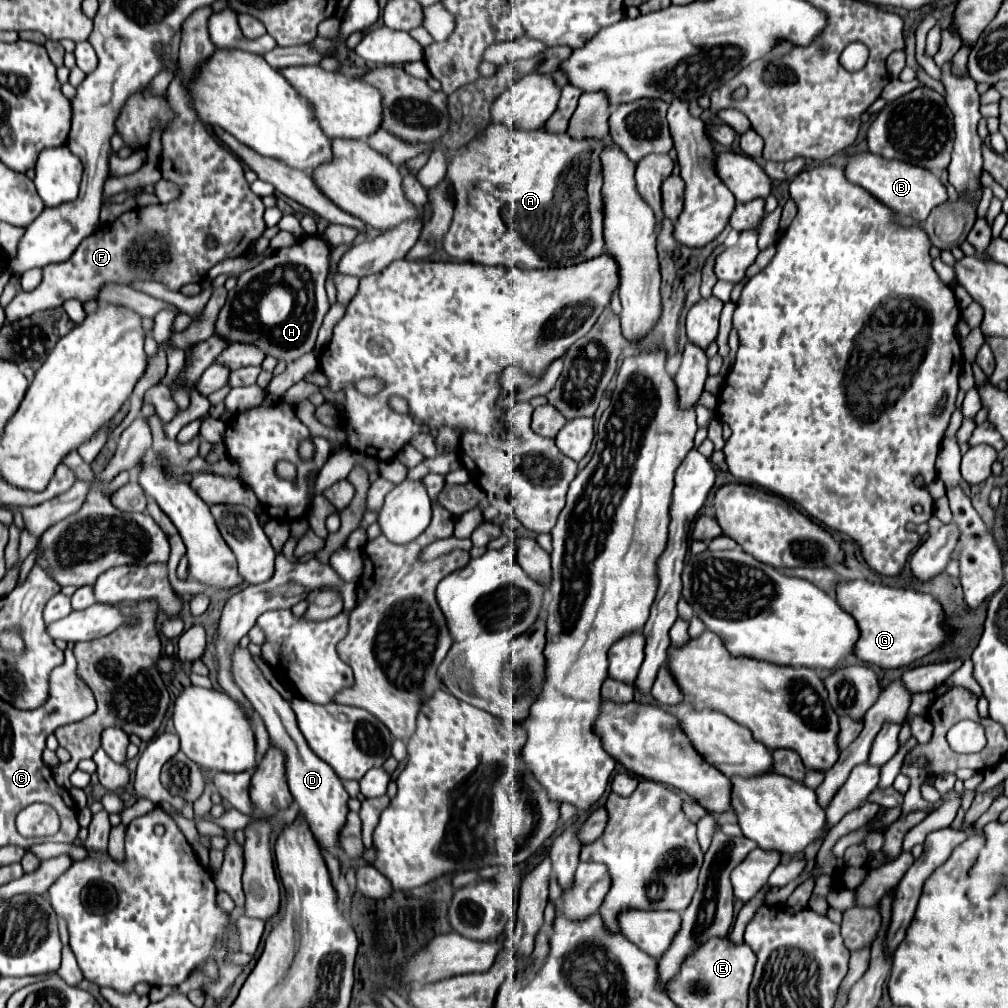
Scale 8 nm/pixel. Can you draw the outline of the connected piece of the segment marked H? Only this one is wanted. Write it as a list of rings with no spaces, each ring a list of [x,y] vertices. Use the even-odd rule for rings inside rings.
[[[316,236],[298,238],[292,248],[280,248],[262,264],[237,278],[236,288],[228,292],[228,300],[218,312],[214,332],[228,344],[252,344],[266,356],[286,364],[312,352],[322,318],[330,310],[324,290],[330,268],[328,260],[330,248]],[[253,278],[254,282],[250,284]]]

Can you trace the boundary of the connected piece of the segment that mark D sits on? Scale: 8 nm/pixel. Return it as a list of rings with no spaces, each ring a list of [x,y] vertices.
[[[238,646],[232,660],[234,660],[232,674],[236,678],[236,684],[242,688],[244,696],[250,700],[250,704],[256,708],[256,712],[262,716],[264,726],[270,734],[270,744],[284,754],[286,782],[288,782],[288,788],[290,788],[294,802],[298,804],[298,808],[306,816],[306,822],[310,824],[310,830],[320,840],[320,844],[328,850],[338,850],[336,836],[346,822],[346,814],[348,814],[346,802],[350,798],[348,792],[344,790],[336,772],[308,748],[308,744],[306,744],[306,740],[296,724],[296,716],[290,708],[290,704],[266,682],[266,678],[260,674],[258,666],[254,664],[250,652],[246,648]]]

